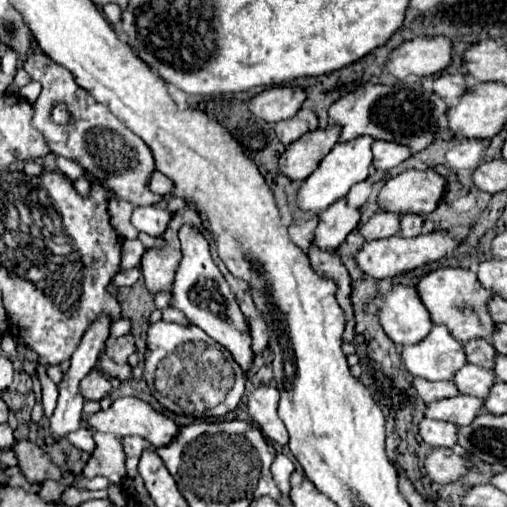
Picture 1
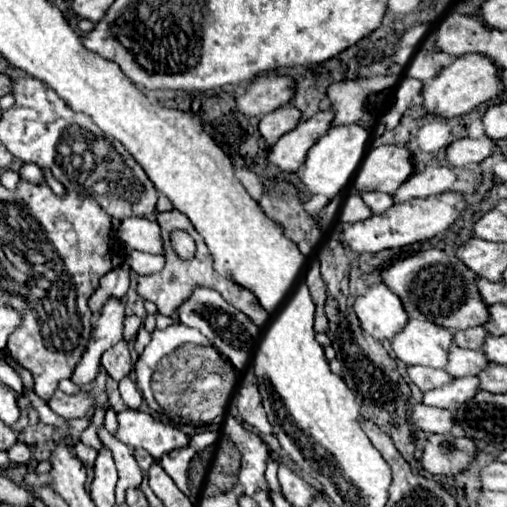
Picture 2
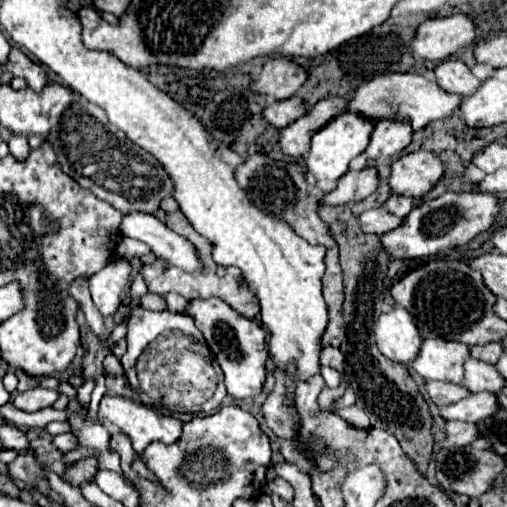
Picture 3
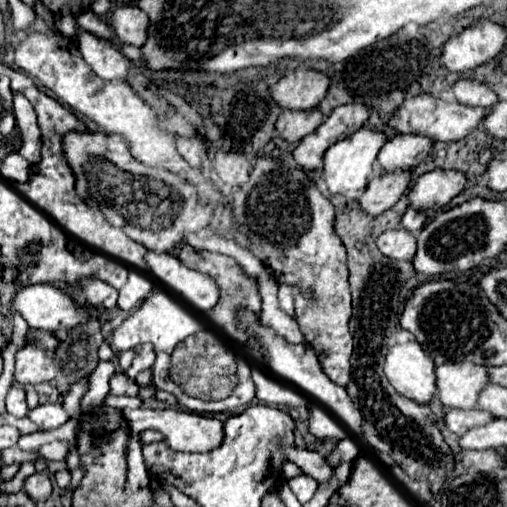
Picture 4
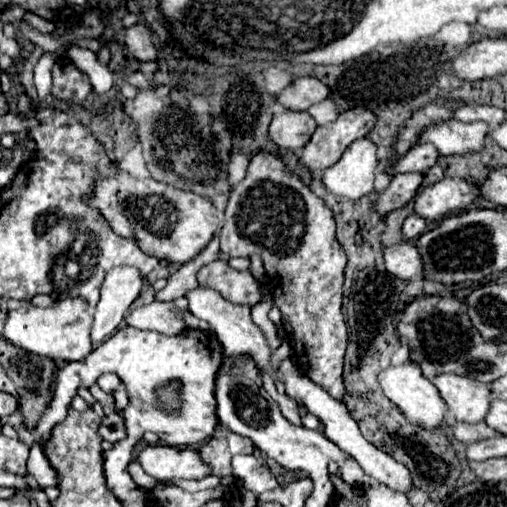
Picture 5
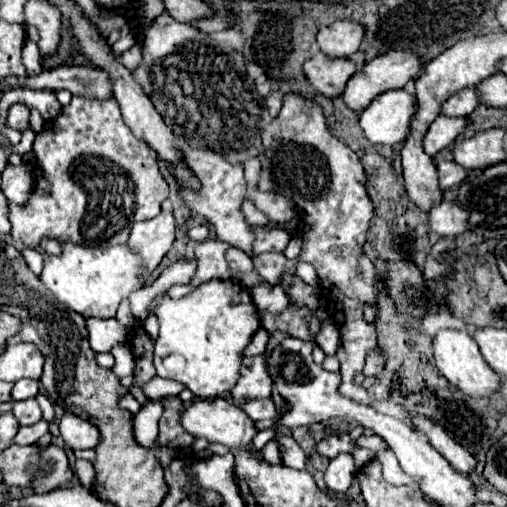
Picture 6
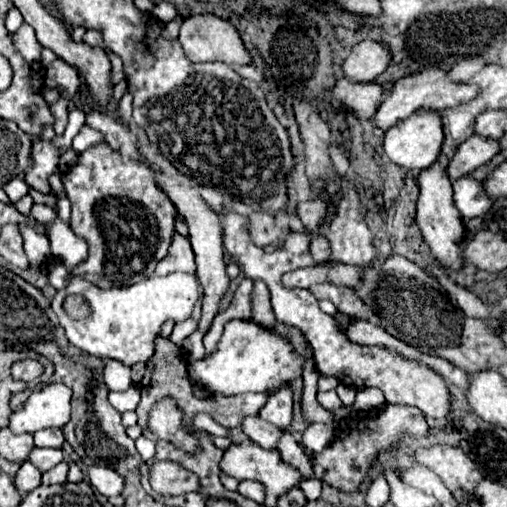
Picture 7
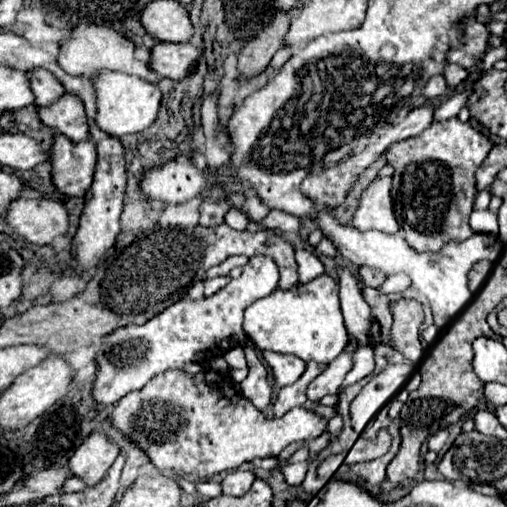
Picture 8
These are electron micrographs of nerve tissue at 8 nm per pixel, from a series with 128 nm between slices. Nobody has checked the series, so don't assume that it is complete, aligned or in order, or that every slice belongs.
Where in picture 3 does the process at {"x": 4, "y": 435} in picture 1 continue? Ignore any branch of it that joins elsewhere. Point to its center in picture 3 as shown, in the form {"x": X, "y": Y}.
{"x": 13, "y": 440}

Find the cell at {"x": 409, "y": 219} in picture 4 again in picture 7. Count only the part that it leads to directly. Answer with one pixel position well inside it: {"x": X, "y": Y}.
{"x": 472, "y": 202}

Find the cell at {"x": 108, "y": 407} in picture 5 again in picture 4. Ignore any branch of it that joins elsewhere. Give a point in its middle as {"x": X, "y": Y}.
{"x": 120, "y": 386}

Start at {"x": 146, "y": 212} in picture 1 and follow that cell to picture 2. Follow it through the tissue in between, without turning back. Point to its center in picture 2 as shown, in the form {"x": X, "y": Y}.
{"x": 138, "y": 234}

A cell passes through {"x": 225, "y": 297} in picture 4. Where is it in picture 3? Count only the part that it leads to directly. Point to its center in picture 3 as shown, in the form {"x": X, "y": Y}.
{"x": 225, "y": 283}

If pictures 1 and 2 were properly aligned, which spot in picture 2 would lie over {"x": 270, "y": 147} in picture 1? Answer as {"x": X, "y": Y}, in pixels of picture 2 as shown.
{"x": 249, "y": 151}

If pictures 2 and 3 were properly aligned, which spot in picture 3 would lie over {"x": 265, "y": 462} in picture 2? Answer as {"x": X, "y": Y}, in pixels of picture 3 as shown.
{"x": 262, "y": 466}

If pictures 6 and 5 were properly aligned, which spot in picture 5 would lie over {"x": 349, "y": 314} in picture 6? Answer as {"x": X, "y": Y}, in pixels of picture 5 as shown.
{"x": 323, "y": 360}

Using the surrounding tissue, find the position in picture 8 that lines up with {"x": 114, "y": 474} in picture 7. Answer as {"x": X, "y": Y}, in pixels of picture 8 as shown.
{"x": 433, "y": 429}

